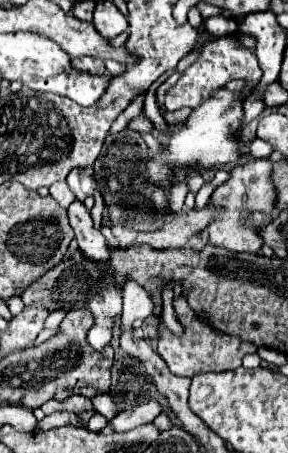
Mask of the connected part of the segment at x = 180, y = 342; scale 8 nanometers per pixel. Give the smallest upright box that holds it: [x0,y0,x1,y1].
[157,294,257,376]

